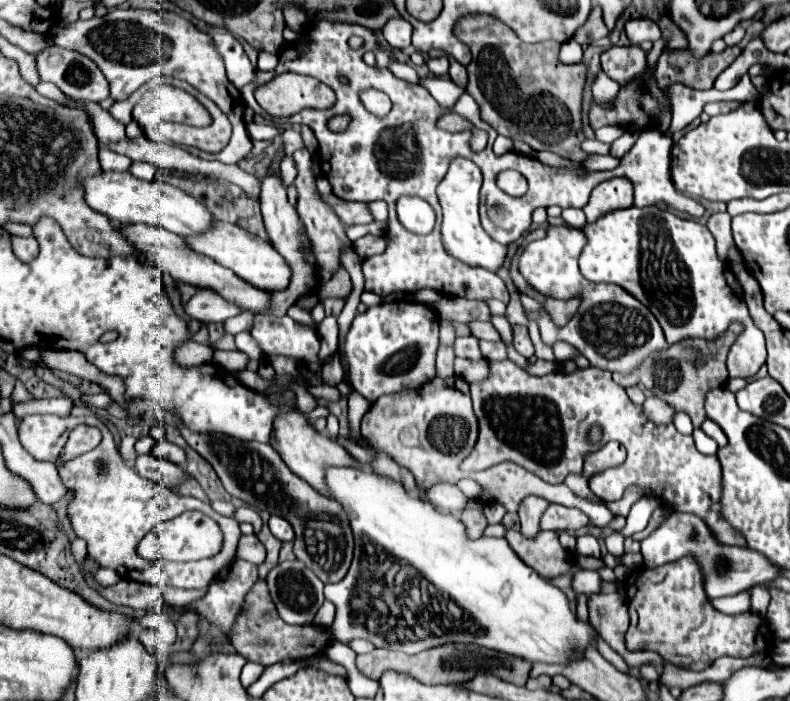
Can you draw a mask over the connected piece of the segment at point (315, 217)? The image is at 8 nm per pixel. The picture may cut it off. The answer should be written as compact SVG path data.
M297 150L293 154L295 166L297 166L297 178L295 178L295 188L297 188L297 214L305 226L305 234L311 242L313 254L317 258L317 264L335 272L339 268L339 248L347 242L345 230L341 220L337 220L337 214L333 212L333 208L329 208L329 204L325 204L317 192L315 186L315 178L313 178L313 156L309 150Z

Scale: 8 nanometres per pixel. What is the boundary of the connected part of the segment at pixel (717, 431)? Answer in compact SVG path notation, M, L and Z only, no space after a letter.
M705 420L705 422L701 424L701 428L703 428L703 432L705 432L705 434L709 434L709 436L719 444L719 448L725 448L725 446L727 446L727 436L723 434L723 430L721 430L715 422Z

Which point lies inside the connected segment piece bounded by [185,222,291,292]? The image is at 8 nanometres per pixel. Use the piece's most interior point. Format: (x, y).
(255, 261)

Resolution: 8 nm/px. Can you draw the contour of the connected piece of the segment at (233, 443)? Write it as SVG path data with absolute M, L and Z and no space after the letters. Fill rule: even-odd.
M181 418L175 426L189 446L195 448L215 468L231 496L247 502L257 512L267 510L269 514L279 514L291 522L295 530L293 552L297 560L305 562L323 584L343 580L353 558L353 532L349 516L345 510L341 510L341 504L337 504L333 498L321 496L305 480L289 472L281 456L269 444L231 440L229 436L219 436L217 432L189 432L189 428L181 424Z

